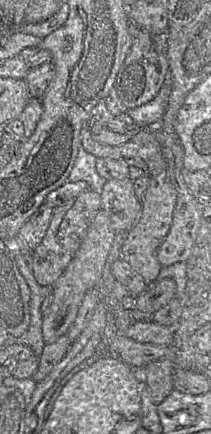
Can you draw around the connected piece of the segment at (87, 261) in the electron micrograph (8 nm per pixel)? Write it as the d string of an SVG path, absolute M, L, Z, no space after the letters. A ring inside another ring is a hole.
M101 209L95 215L81 245L62 275L50 287L50 295L43 301L42 335L45 343L53 343L67 334L74 323L85 294L100 280L112 247L115 230L107 213Z

